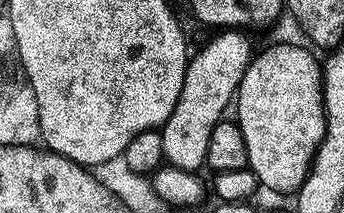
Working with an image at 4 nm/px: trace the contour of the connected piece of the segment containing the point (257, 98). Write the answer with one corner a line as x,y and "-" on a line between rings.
279,44
268,52
254,57
247,73
239,83
237,108
239,104
239,129
245,134
245,146
249,146
251,171
257,174
260,185
271,192
287,196
293,190
303,187
315,155
327,136
327,111
323,105
323,68
315,61
314,51
306,52
295,44

